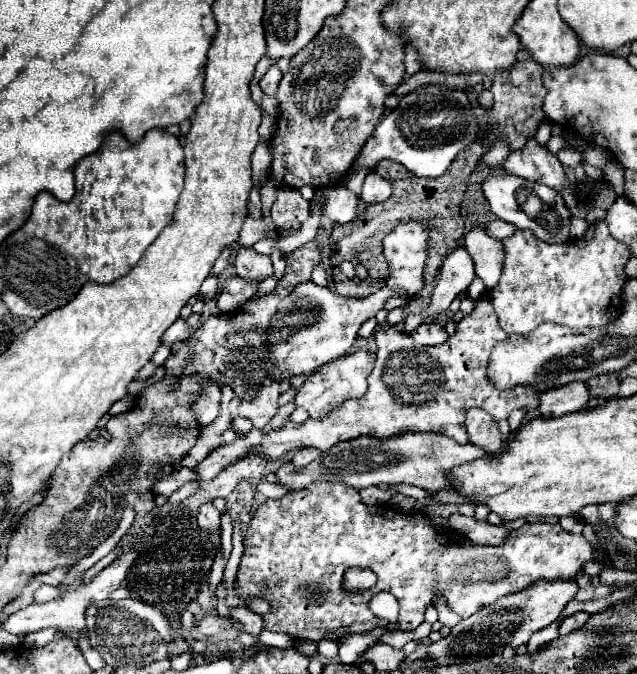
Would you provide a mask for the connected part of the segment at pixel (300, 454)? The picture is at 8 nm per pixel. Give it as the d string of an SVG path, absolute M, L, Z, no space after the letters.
M300 449L300 451L296 451L296 455L292 457L292 463L294 463L294 465L308 465L310 461L316 459L318 453L320 453L320 451L316 451L316 449Z

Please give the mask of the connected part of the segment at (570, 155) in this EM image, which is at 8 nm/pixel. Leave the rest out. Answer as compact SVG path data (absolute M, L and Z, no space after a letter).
M562 147L556 157L560 159L560 163L562 163L564 167L576 167L576 165L580 163L580 159L582 159L580 153L578 153L576 149L572 149L572 147Z

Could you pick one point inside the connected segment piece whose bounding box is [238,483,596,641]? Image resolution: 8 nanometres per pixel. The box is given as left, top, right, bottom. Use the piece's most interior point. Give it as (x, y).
(297, 547)

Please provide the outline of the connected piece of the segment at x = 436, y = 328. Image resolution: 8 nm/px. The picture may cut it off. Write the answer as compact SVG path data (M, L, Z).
M422 323L410 333L410 337L420 345L438 345L444 343L450 335L440 323Z

